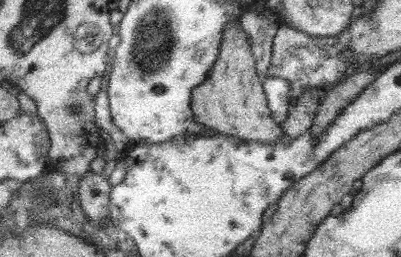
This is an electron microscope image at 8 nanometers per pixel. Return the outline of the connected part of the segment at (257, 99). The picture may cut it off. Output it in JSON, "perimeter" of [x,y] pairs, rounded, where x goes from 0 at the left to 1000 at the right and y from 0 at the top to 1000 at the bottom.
{"perimeter":[[[581,66],[559,125],[536,261],[516,311],[481,358],[476,412],[486,471],[541,521],[591,533],[608,549],[646,549],[668,564],[698,556],[708,541],[708,510],[671,420],[656,335],[663,311],[651,304],[641,276],[638,218],[626,195],[621,128],[601,101],[601,66]]]}

